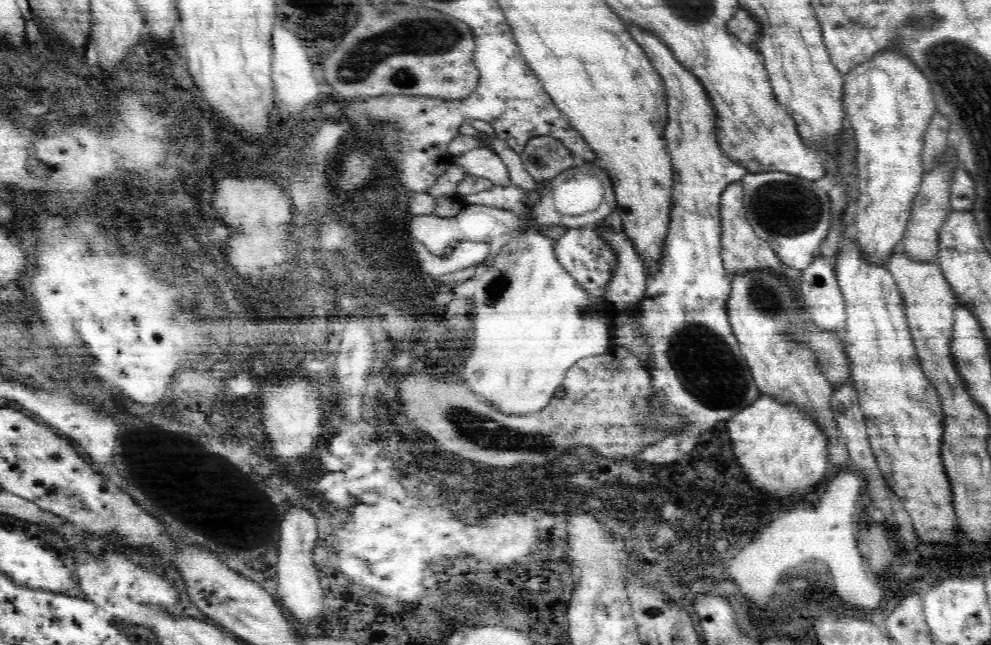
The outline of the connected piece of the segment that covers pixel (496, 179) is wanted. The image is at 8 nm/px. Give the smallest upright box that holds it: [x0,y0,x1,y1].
[453,146,511,187]

